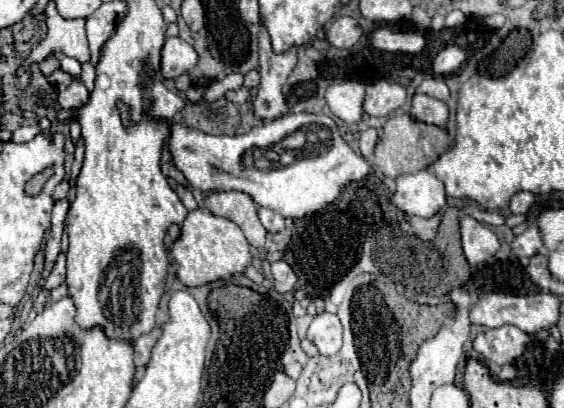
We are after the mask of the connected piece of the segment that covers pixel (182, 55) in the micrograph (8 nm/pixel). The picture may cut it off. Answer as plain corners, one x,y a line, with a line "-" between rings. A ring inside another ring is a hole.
167,37
161,53
161,75
165,79
177,79
191,71
199,61
197,51
179,37

